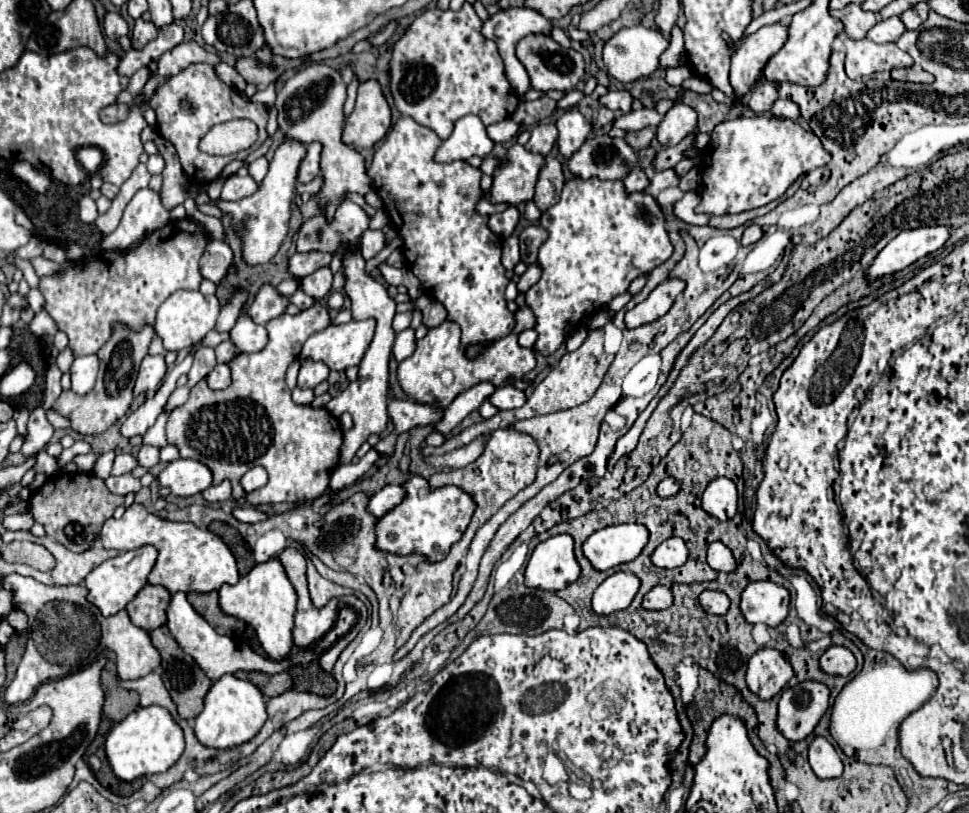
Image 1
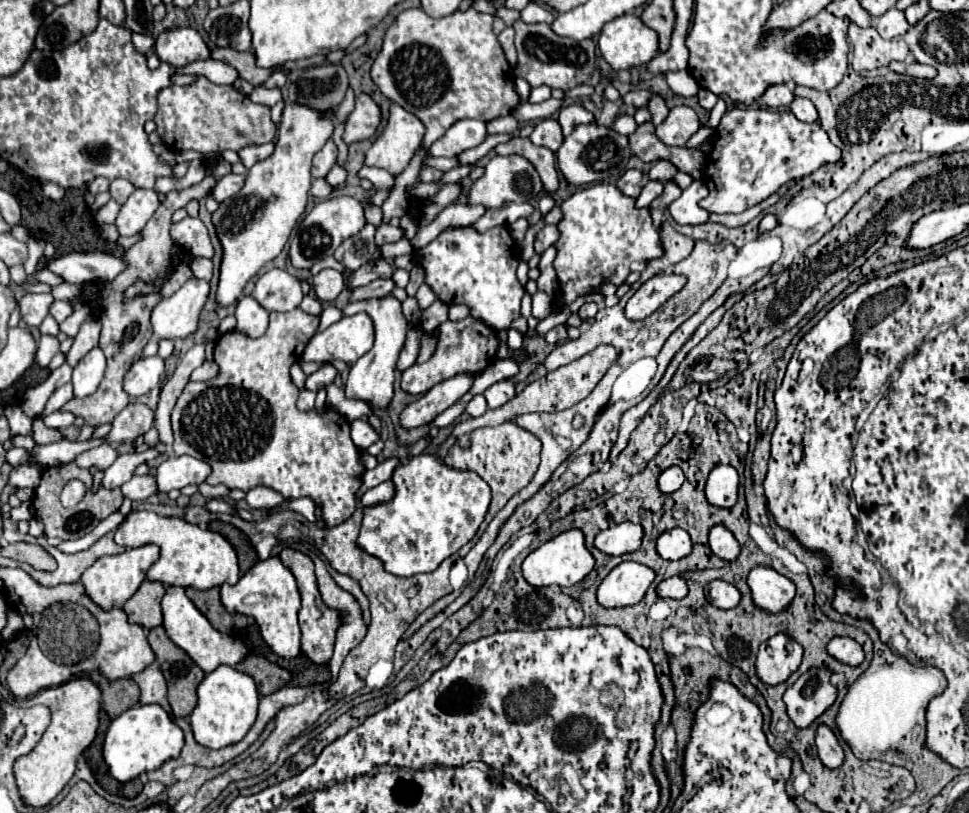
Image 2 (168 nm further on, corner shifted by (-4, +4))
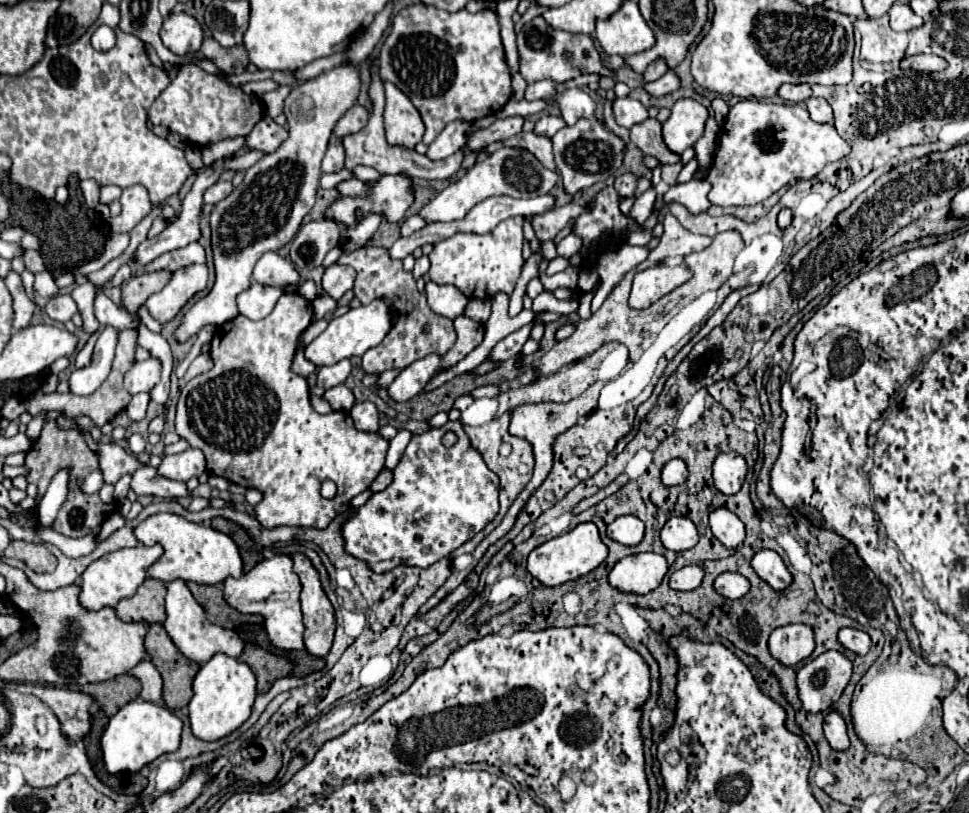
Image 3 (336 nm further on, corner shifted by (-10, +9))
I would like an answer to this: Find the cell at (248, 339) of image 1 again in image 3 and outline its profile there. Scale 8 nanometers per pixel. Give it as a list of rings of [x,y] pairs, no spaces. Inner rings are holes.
[[[252,283],[250,289],[238,295],[238,311],[248,319],[264,319],[274,309],[278,297],[284,293],[280,287],[268,287],[260,283]]]

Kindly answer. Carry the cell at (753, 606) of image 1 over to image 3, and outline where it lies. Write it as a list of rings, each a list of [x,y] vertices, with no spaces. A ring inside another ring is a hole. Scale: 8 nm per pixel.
[[[760,549],[752,557],[752,569],[776,591],[782,591],[792,583],[792,575],[786,569],[782,557],[772,549]]]

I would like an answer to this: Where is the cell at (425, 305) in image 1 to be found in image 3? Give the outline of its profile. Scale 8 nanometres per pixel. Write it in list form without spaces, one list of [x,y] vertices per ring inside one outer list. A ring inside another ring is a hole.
[[[472,299],[466,307],[466,317],[474,319],[474,321],[480,321],[480,323],[486,323],[488,317],[492,313],[492,305],[490,305],[490,299]]]

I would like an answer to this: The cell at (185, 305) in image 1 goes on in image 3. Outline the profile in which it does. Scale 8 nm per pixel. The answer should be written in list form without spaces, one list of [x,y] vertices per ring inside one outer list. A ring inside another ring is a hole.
[[[188,265],[184,269],[174,271],[164,289],[148,297],[146,307],[156,321],[160,323],[172,321],[174,315],[194,293],[206,289],[206,283],[208,283],[206,265]]]

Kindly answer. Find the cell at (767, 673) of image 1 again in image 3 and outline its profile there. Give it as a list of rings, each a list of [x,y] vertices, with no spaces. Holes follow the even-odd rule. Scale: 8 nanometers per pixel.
[[[804,623],[778,627],[770,635],[770,653],[784,665],[798,665],[814,651],[814,631]]]

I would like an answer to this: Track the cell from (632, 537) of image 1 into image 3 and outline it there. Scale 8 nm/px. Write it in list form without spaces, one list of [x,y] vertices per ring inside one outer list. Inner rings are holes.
[[[622,515],[608,525],[608,537],[622,545],[638,545],[644,537],[644,523],[634,515]]]

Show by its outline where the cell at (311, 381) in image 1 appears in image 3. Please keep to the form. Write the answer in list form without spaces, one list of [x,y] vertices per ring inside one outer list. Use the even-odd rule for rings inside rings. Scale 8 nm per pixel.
[[[344,359],[344,361],[338,361],[334,365],[328,365],[328,367],[322,367],[318,371],[318,387],[324,387],[324,389],[330,389],[330,387],[336,387],[340,383],[346,381],[346,377],[350,375],[350,361]]]

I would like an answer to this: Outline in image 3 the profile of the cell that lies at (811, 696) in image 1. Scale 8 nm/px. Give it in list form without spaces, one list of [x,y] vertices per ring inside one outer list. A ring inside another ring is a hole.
[[[826,651],[798,671],[798,695],[806,711],[830,709],[852,675],[852,661],[840,651]]]

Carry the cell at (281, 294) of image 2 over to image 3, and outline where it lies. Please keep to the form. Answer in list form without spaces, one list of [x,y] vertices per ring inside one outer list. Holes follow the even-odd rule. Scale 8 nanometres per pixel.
[[[266,253],[256,263],[252,279],[262,285],[276,285],[276,287],[290,287],[290,291],[296,291],[300,285],[300,275],[292,267],[290,261],[282,259],[278,253]]]

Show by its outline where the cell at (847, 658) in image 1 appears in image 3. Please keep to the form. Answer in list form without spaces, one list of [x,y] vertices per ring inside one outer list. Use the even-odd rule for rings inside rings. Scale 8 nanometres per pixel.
[[[850,627],[840,629],[838,639],[840,639],[840,643],[842,643],[846,649],[854,651],[856,655],[866,655],[866,653],[870,651],[870,645],[872,645],[868,633],[858,631],[858,629],[850,629]]]

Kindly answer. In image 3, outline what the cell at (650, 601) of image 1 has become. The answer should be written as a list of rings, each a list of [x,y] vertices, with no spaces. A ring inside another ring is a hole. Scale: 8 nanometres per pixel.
[[[686,565],[684,569],[678,569],[670,575],[670,587],[678,591],[692,591],[700,587],[704,577],[704,569],[700,565]]]

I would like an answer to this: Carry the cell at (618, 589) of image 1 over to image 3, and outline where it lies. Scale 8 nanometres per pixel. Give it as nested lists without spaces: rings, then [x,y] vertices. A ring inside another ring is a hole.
[[[658,553],[628,555],[612,567],[610,585],[624,593],[646,595],[662,583],[666,573],[668,563],[664,555]]]

